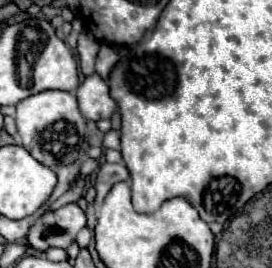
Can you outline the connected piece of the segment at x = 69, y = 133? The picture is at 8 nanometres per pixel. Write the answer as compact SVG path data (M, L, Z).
M42 91L22 99L16 105L16 127L22 139L22 145L38 157L44 165L68 165L78 159L80 145L84 143L86 119L82 117L76 97L68 91Z

